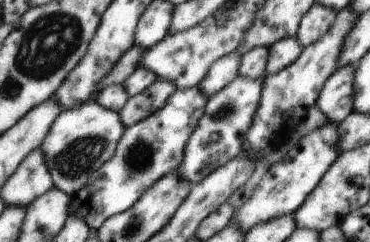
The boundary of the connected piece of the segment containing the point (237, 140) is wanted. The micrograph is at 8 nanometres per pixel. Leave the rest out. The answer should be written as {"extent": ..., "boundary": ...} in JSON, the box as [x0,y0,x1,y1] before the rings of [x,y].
{"extent":[176,74,265,185],"boundary":[[[237,74],[231,82],[207,98],[204,114],[201,115],[184,148],[184,160],[176,168],[176,171],[181,172],[181,176],[191,185],[203,180],[210,172],[223,166],[243,150],[243,138],[245,138],[245,132],[251,128],[251,120],[255,116],[263,78],[265,75],[251,80]]]}

